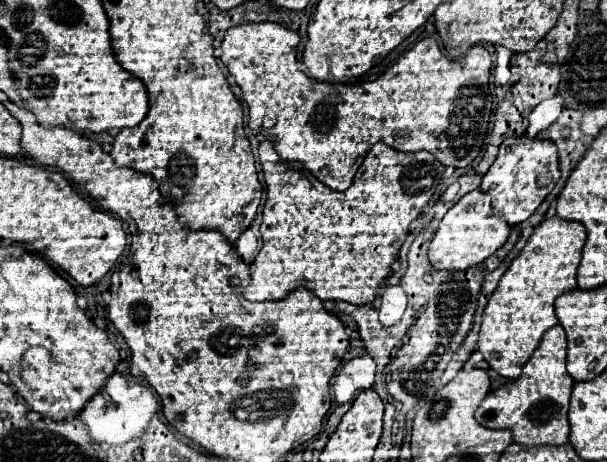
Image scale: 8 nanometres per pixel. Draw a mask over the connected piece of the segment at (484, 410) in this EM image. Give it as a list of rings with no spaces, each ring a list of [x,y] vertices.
[[[563,326],[549,328],[535,354],[523,366],[523,372],[513,382],[489,392],[475,412],[475,418],[485,428],[509,428],[513,440],[521,446],[539,446],[539,444],[567,444],[569,442],[569,396],[573,390],[573,378],[565,368],[567,356],[567,338]]]

